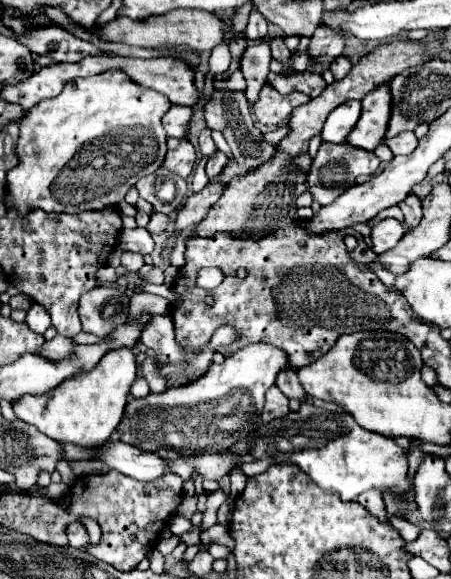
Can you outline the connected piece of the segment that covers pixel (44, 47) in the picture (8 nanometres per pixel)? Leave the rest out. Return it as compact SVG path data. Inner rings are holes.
M50 25L46 29L40 29L38 33L30 33L26 39L22 39L22 43L26 43L26 47L32 53L38 55L48 55L52 57L56 63L76 63L82 61L86 55L102 55L104 51L100 51L98 47L94 47L88 41L78 39L76 35L72 35L70 31L62 29L60 25Z

